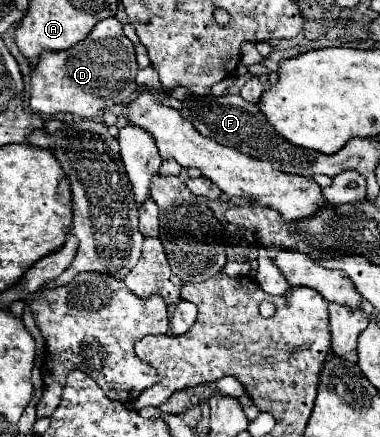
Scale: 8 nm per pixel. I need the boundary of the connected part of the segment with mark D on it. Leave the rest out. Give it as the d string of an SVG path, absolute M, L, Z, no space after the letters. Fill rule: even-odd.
M116 17L100 21L92 33L68 51L42 53L32 71L30 107L38 113L76 113L80 117L96 117L102 109L128 103L136 85L138 63L132 41L122 33L122 23Z

